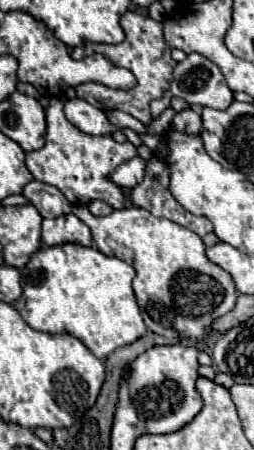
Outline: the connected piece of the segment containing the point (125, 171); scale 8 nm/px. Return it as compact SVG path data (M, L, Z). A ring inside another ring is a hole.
M133 157L131 161L117 167L117 171L111 175L111 179L123 189L131 189L131 187L139 185L139 181L143 181L143 177L145 177L143 165L145 165L143 157Z

